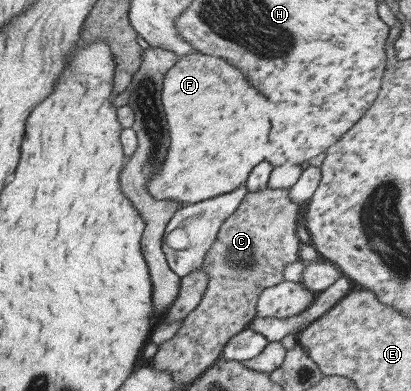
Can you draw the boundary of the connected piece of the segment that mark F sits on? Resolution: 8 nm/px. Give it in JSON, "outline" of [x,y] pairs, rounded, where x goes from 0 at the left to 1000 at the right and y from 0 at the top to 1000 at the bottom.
{"outline":[[[482,130],[438,146],[404,187],[392,256],[418,366],[394,427],[355,465],[355,483],[375,509],[418,509],[455,524],[560,494],[594,476],[618,427],[642,414],[657,340],[657,309],[642,289],[652,263],[599,212],[584,182],[545,151]]]}

